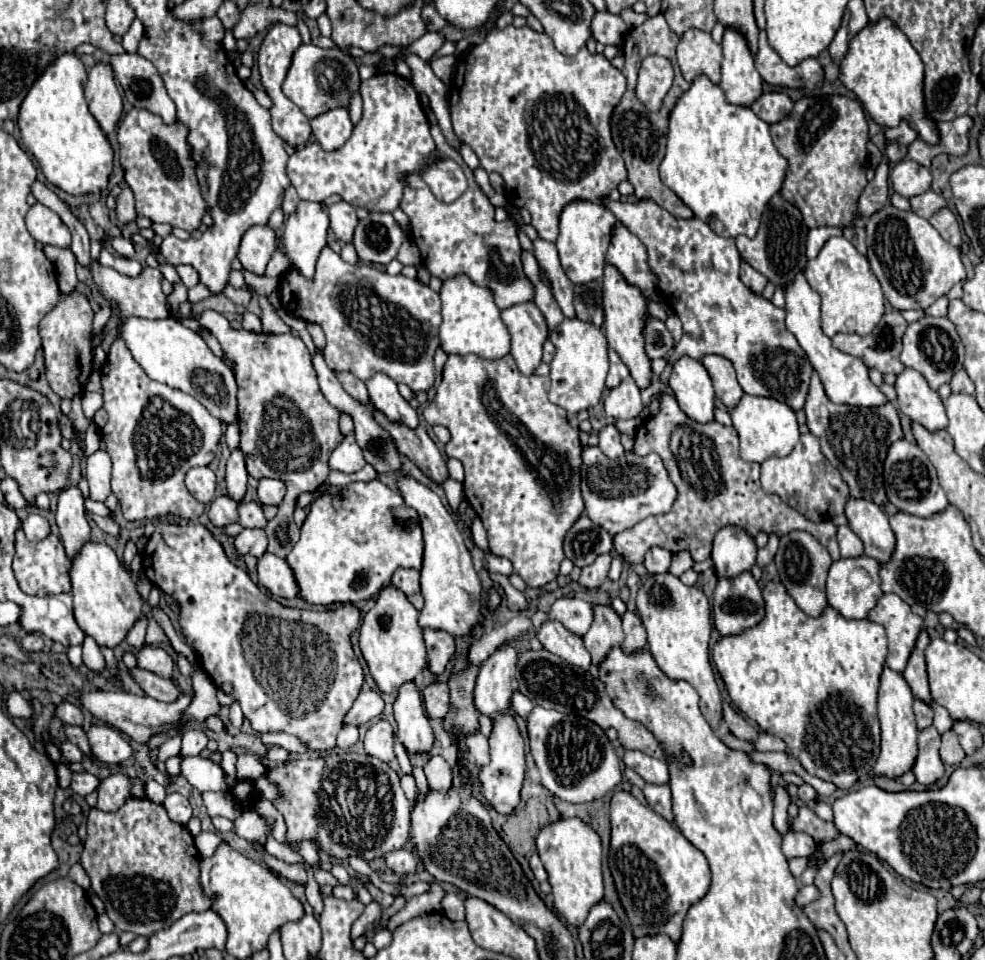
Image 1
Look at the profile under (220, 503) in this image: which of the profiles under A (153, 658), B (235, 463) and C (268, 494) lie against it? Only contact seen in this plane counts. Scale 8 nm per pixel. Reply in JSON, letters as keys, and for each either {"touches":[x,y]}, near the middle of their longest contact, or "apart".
{"A":"apart","B":{"touches":[232,498]},"C":"apart"}

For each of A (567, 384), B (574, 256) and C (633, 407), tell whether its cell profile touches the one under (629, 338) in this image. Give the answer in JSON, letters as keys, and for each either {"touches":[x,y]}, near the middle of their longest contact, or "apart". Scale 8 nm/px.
{"A":{"touches":[605,336]},"B":{"touches":[602,271]},"C":{"touches":[635,381]}}

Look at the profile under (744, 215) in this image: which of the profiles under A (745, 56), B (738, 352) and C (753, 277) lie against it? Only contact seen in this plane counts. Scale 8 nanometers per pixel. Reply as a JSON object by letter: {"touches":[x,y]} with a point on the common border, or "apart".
{"A":{"touches":[728,100]},"B":{"touches":[712,228]},"C":"apart"}

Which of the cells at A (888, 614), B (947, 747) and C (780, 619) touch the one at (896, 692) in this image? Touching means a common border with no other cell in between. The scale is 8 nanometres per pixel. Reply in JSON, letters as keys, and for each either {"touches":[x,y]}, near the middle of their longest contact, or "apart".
{"A":{"touches":[893,668]},"B":"apart","C":{"touches":[878,718]}}

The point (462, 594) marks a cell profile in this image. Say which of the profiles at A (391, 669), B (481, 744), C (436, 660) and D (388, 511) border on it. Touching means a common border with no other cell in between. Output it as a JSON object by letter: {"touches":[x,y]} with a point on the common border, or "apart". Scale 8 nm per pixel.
{"A":{"touches":[418,621]},"B":"apart","C":{"touches":[438,628]},"D":{"touches":[418,519]}}

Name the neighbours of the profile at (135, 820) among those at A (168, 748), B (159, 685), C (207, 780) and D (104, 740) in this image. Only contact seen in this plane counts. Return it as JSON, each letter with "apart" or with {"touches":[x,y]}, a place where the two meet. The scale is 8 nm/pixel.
{"A":"apart","B":"apart","C":"apart","D":"apart"}

